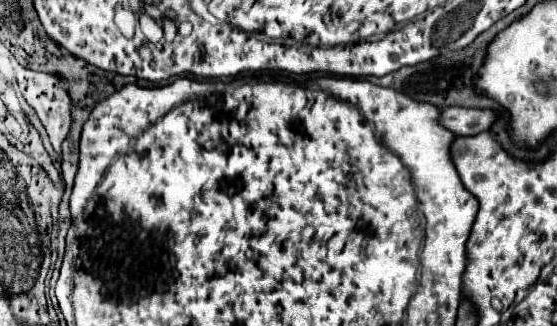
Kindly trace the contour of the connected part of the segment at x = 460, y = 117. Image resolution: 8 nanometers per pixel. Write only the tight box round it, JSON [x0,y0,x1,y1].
[440,107,496,135]

